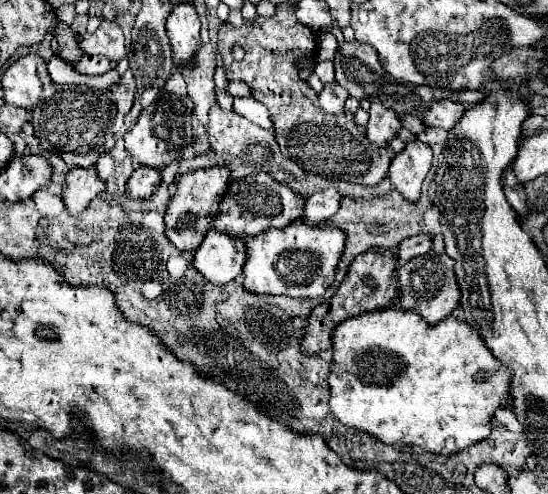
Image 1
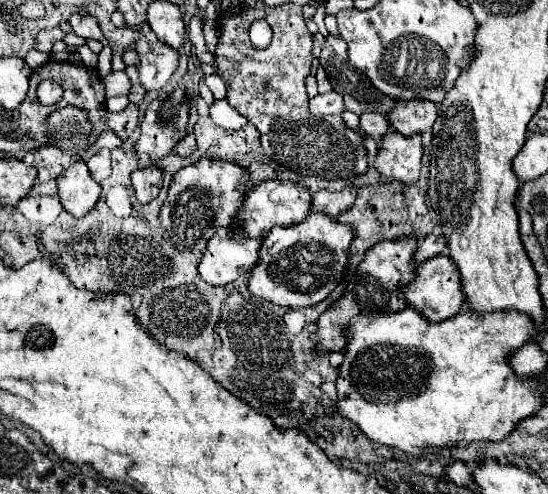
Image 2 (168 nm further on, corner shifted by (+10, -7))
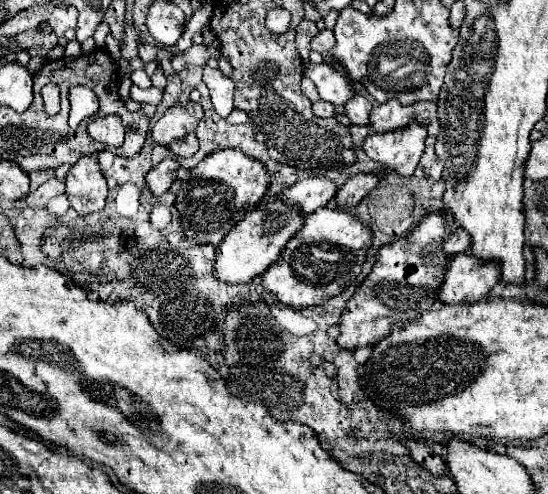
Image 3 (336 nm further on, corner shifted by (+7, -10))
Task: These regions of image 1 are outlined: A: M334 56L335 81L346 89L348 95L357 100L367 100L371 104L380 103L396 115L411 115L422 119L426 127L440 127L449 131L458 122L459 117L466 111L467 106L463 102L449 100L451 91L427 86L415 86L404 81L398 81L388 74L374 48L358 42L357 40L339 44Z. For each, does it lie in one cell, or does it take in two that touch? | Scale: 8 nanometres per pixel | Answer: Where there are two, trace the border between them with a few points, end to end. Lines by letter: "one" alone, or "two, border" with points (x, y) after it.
A: two, border (447, 99), (443, 98), (433, 101), (421, 116), (422, 118)

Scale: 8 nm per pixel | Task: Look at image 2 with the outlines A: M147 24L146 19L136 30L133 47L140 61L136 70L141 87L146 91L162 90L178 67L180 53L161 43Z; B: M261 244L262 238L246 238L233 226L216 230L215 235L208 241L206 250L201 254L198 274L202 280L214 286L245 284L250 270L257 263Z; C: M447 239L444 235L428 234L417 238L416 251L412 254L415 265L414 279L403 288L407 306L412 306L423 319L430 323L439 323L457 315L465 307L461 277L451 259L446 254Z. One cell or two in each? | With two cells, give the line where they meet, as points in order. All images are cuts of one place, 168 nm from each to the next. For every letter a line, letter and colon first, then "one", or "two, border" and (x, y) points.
A: one
B: one
C: two, border (445, 252), (443, 251), (440, 254), (431, 256), (415, 266)

